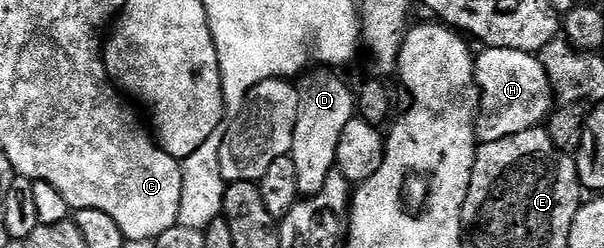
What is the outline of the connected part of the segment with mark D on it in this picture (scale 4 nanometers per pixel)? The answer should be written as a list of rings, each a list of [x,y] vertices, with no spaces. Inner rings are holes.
[[[309,69],[298,82],[300,103],[298,120],[294,124],[294,144],[290,156],[298,172],[298,192],[302,196],[322,192],[322,184],[326,184],[328,177],[334,173],[342,128],[346,128],[346,124],[350,124],[350,120],[357,113],[357,99],[354,97],[353,88],[351,90],[336,75],[339,73],[335,69],[316,69],[320,70]]]

